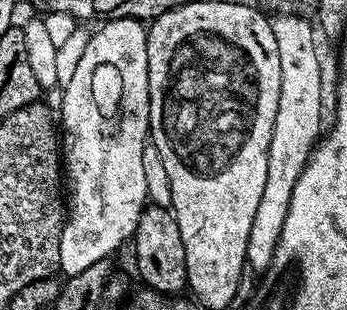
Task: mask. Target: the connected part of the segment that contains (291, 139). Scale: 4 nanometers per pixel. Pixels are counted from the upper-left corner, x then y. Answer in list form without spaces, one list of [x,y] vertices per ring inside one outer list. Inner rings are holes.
[[[275,16],[271,25],[273,38],[277,38],[277,54],[281,58],[281,98],[277,102],[273,138],[269,142],[265,190],[261,193],[257,214],[253,214],[253,227],[249,229],[247,264],[255,270],[267,269],[275,256],[281,226],[285,226],[285,214],[289,214],[293,186],[297,186],[297,178],[301,178],[301,170],[305,170],[311,149],[320,139],[324,127],[323,64],[319,61],[319,48],[315,45],[316,29],[312,21],[296,16]]]

